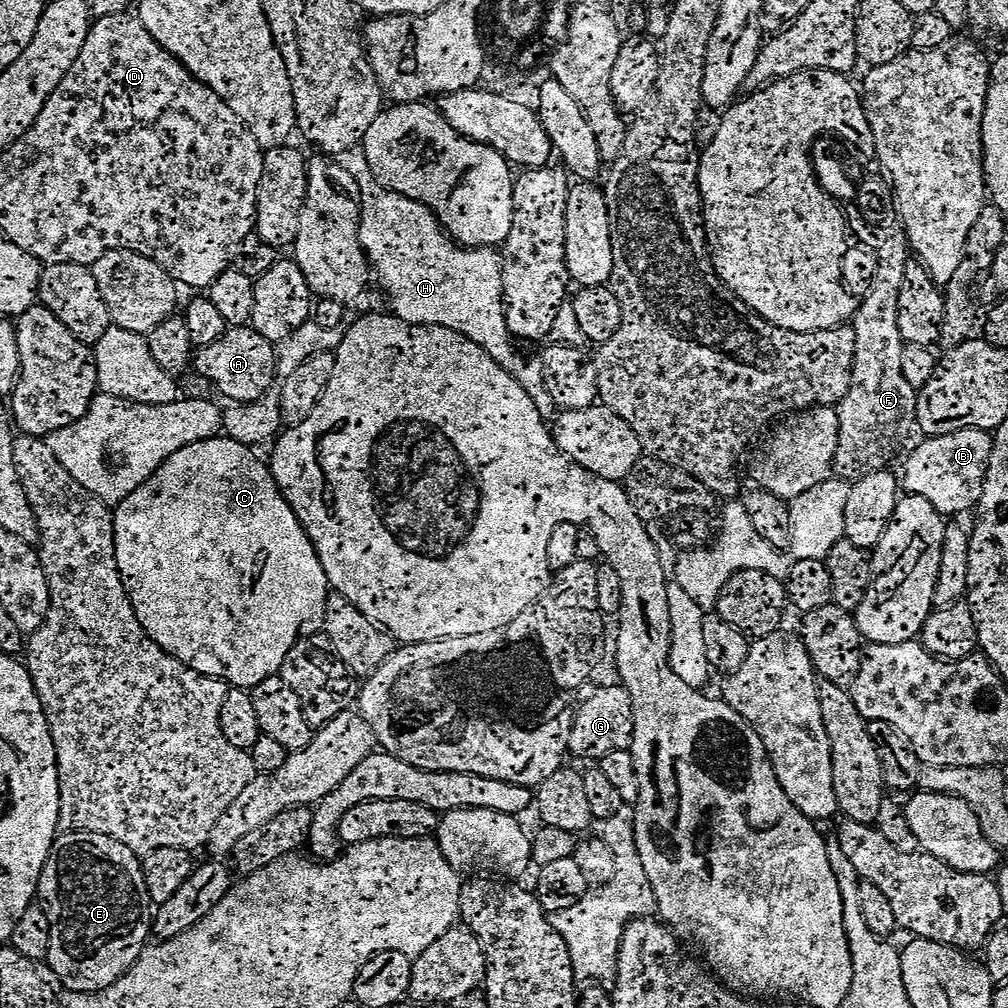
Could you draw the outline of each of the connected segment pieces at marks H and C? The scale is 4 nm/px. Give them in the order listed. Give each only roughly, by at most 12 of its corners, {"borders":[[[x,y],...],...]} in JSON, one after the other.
{"borders":[[[356,158],[360,245],[399,320],[470,338],[557,415],[508,332],[501,257]],[[194,442],[115,505],[144,633],[277,675],[328,584],[247,444]]]}

